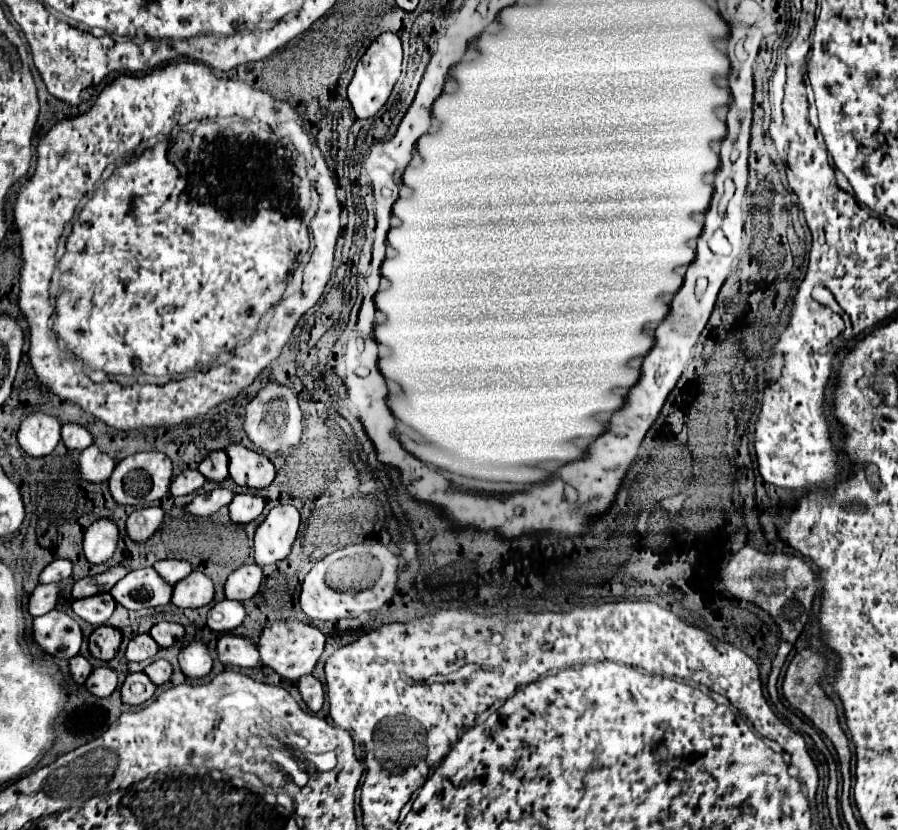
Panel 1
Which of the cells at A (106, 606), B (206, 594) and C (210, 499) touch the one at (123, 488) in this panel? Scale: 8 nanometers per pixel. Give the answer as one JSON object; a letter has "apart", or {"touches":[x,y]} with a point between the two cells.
{"A":"apart","B":"apart","C":"apart"}

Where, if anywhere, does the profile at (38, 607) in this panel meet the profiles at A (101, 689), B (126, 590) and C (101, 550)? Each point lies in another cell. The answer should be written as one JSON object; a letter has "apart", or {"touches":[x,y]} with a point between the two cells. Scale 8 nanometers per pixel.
{"A":"apart","B":"apart","C":"apart"}

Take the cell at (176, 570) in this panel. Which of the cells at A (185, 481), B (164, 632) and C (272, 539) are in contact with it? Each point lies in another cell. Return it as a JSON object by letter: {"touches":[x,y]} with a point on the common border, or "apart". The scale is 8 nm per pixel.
{"A":"apart","B":"apart","C":"apart"}

